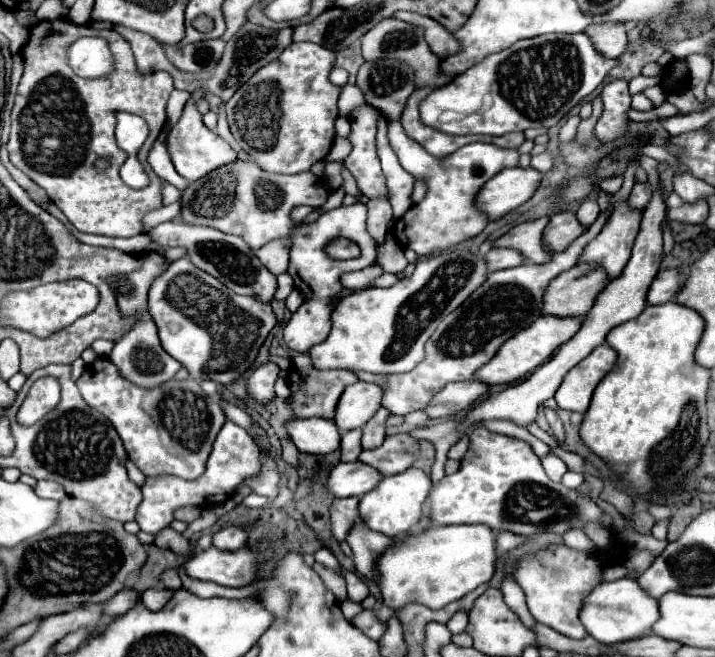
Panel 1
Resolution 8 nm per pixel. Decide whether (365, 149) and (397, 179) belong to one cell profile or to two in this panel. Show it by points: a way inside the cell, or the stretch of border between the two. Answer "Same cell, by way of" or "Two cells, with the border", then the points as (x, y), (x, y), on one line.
Two cells, with the border (379, 113), (377, 121), (376, 145), (377, 153), (384, 173), (384, 178), (386, 178), (386, 184), (389, 190), (388, 199)

